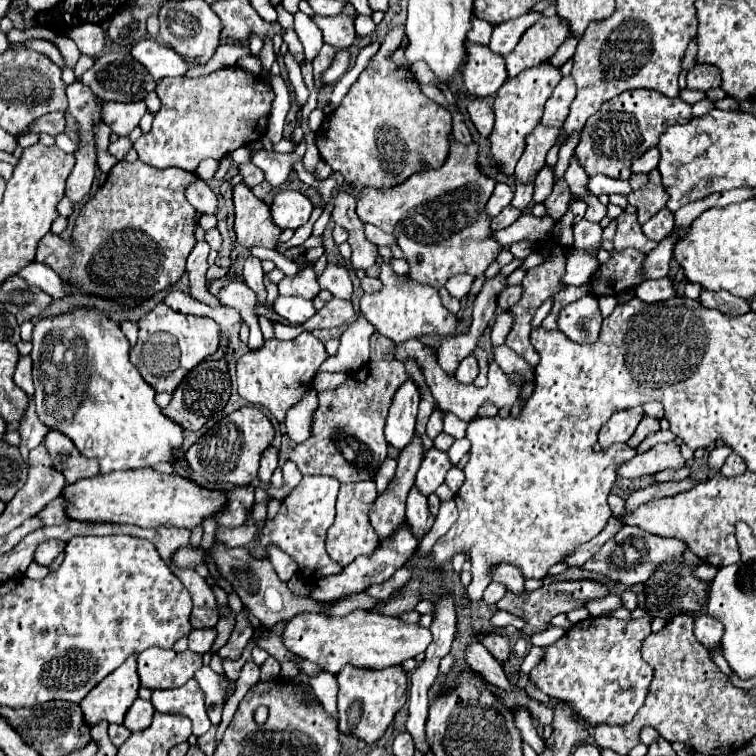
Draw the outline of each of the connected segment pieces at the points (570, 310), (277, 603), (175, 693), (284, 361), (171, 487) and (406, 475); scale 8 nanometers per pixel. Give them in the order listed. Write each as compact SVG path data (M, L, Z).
M583 296L581 300L565 306L557 316L557 330L569 340L579 344L591 344L601 330L601 312L595 296Z
M215 544L213 558L219 574L223 572L223 576L231 582L243 606L249 608L251 614L255 614L267 628L275 626L277 622L285 622L301 612L327 612L329 608L329 604L319 604L317 600L311 600L311 596L295 596L293 592L289 592L287 584L277 578L269 560L253 560L243 548L225 548L223 544Z
M191 678L187 684L169 690L153 690L151 704L157 712L183 714L193 722L193 734L201 736L211 728L211 722L205 712L203 690Z
M311 332L299 334L295 340L267 340L263 348L255 352L247 352L237 362L237 384L239 396L251 404L259 404L267 408L279 422L285 420L287 410L297 404L309 384L313 382L319 366L327 360L327 352L323 342L319 342Z
M153 468L119 470L111 474L97 474L93 478L67 484L61 492L67 502L65 512L71 520L79 522L111 522L111 524L135 524L143 528L177 526L195 528L205 516L215 516L225 506L223 492L211 492L199 484L177 474L161 474Z
M413 438L413 442L399 456L399 464L393 480L383 492L379 492L375 504L371 504L369 520L371 526L375 526L379 540L387 540L405 522L405 500L409 490L413 488L413 480L421 460L423 460L421 440Z

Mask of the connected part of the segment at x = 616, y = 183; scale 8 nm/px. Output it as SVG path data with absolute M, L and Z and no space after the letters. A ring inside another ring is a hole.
M597 174L597 176L591 176L587 180L587 190L593 196L601 196L601 194L623 194L623 196L627 196L631 192L631 186L625 180L615 180L615 178Z

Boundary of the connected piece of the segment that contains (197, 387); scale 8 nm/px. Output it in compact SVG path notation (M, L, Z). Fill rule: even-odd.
M203 360L191 372L187 372L185 380L175 388L171 402L163 412L169 420L179 422L183 430L199 430L209 418L213 418L225 408L229 400L229 392L231 392L231 380L229 380L227 362L225 360Z

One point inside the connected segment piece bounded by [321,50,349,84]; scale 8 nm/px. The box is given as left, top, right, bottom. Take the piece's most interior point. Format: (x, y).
(341, 63)

